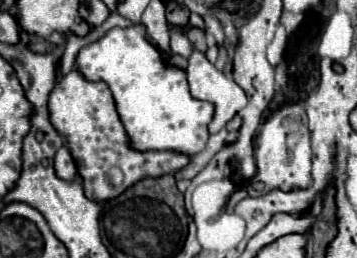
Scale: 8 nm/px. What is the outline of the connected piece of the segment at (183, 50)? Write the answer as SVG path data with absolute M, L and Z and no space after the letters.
M179 30L171 32L171 52L179 54L183 58L189 58L189 54L193 52L193 48L191 48L191 42L187 40L185 32L179 32Z

